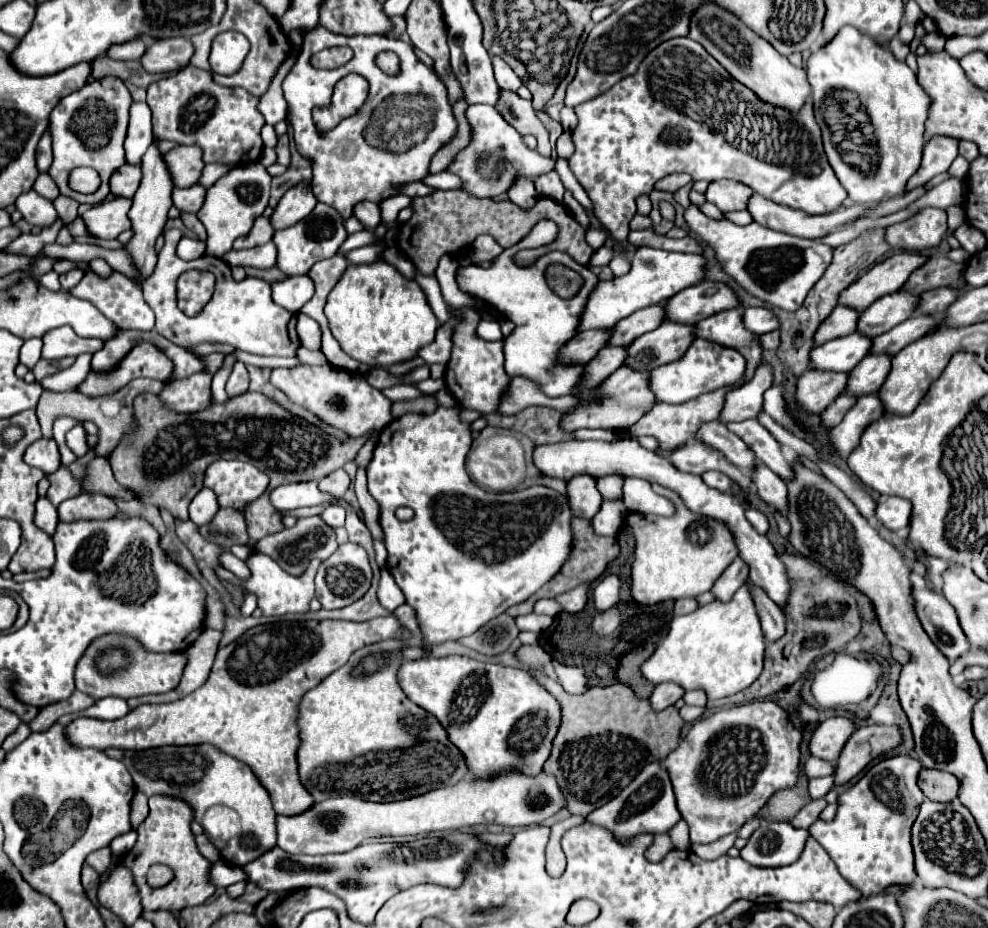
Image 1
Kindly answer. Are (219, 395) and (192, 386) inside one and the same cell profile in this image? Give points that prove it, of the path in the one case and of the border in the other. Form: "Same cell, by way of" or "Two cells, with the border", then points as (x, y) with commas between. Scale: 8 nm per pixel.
Two cells, with the border (212, 400), (211, 387), (213, 377), (217, 374), (217, 371), (220, 371), (223, 368), (226, 356)

